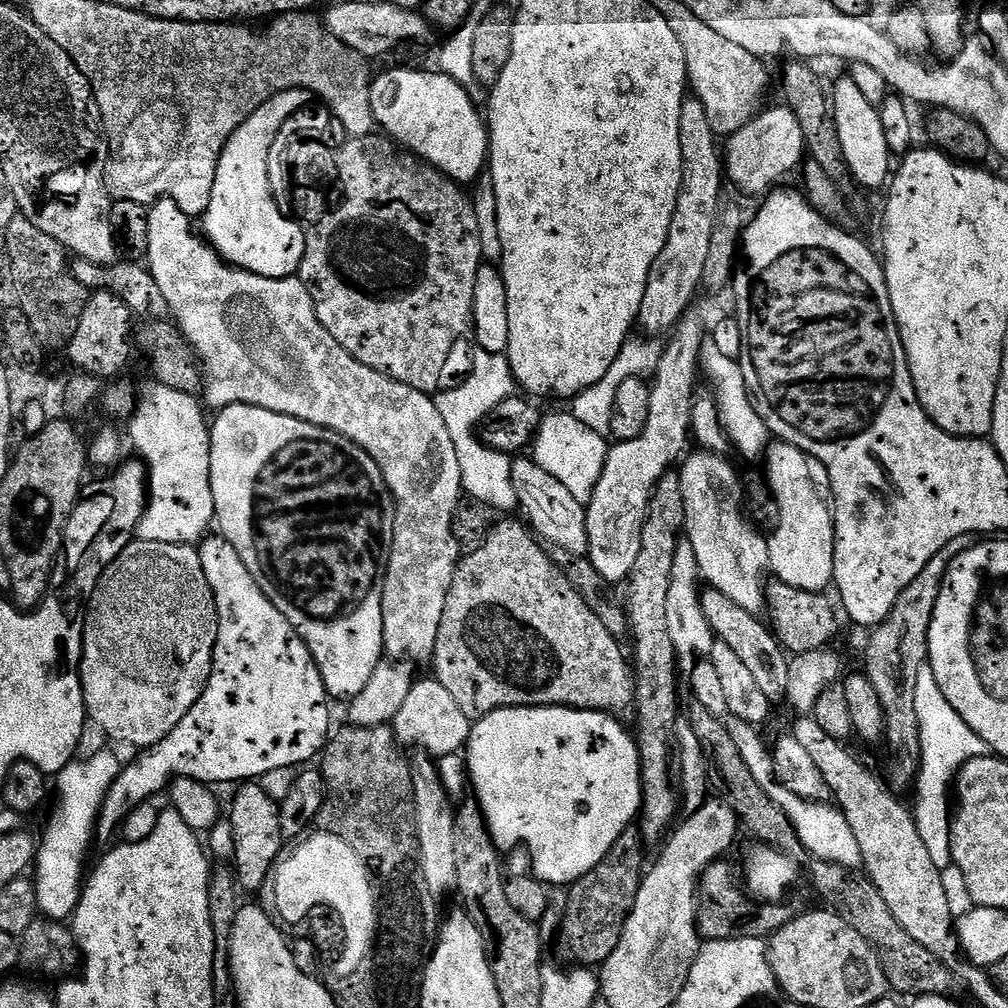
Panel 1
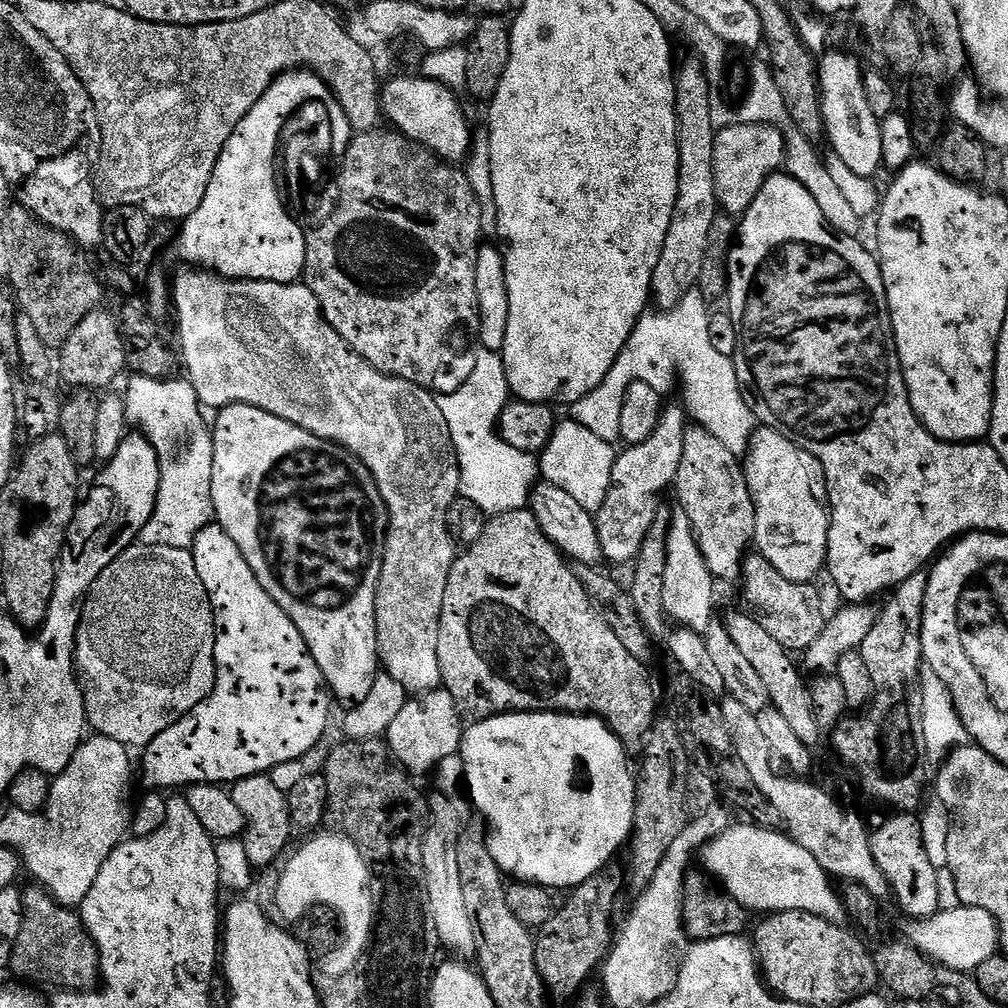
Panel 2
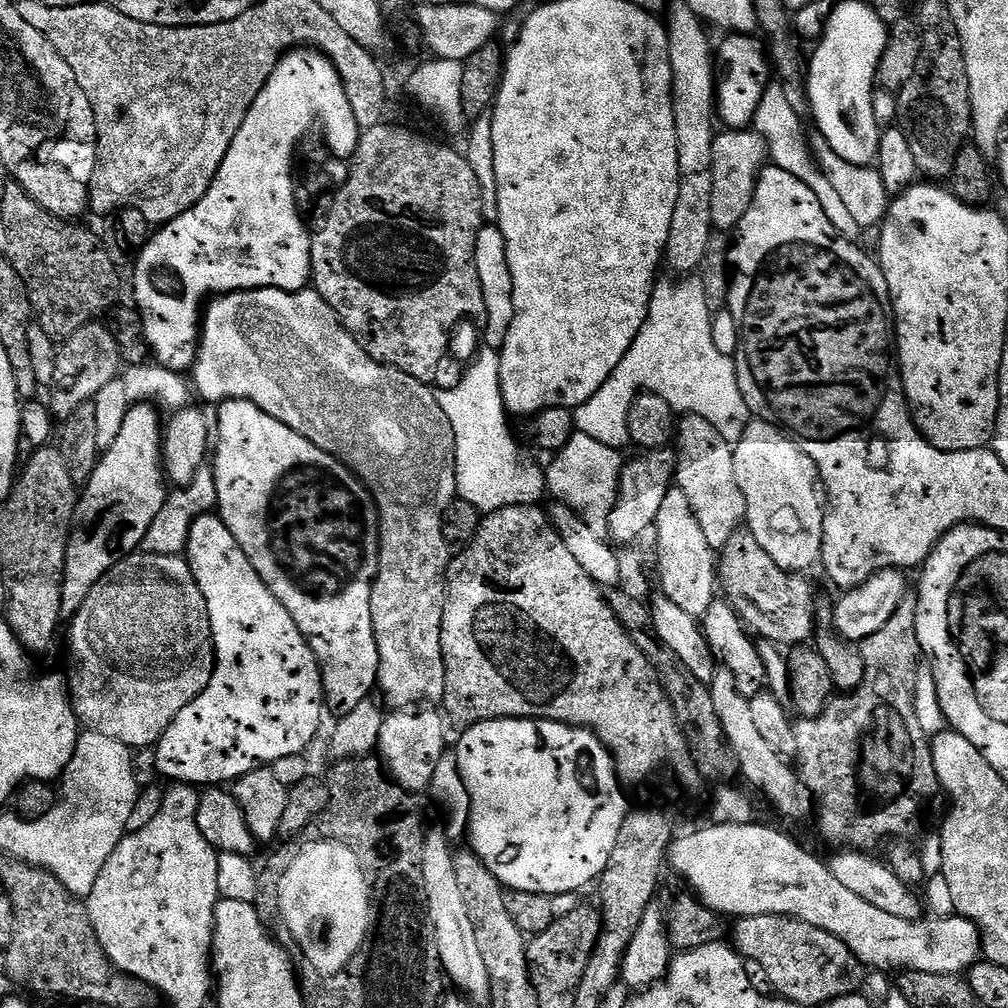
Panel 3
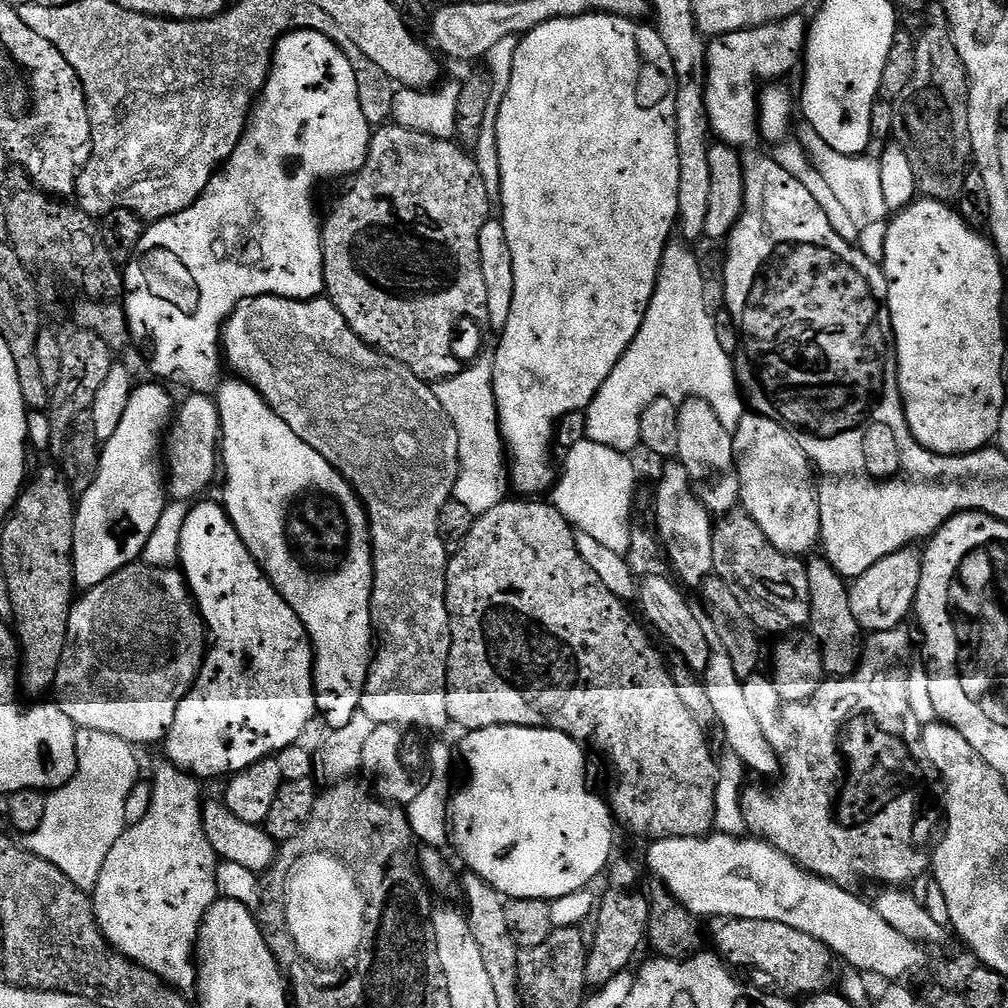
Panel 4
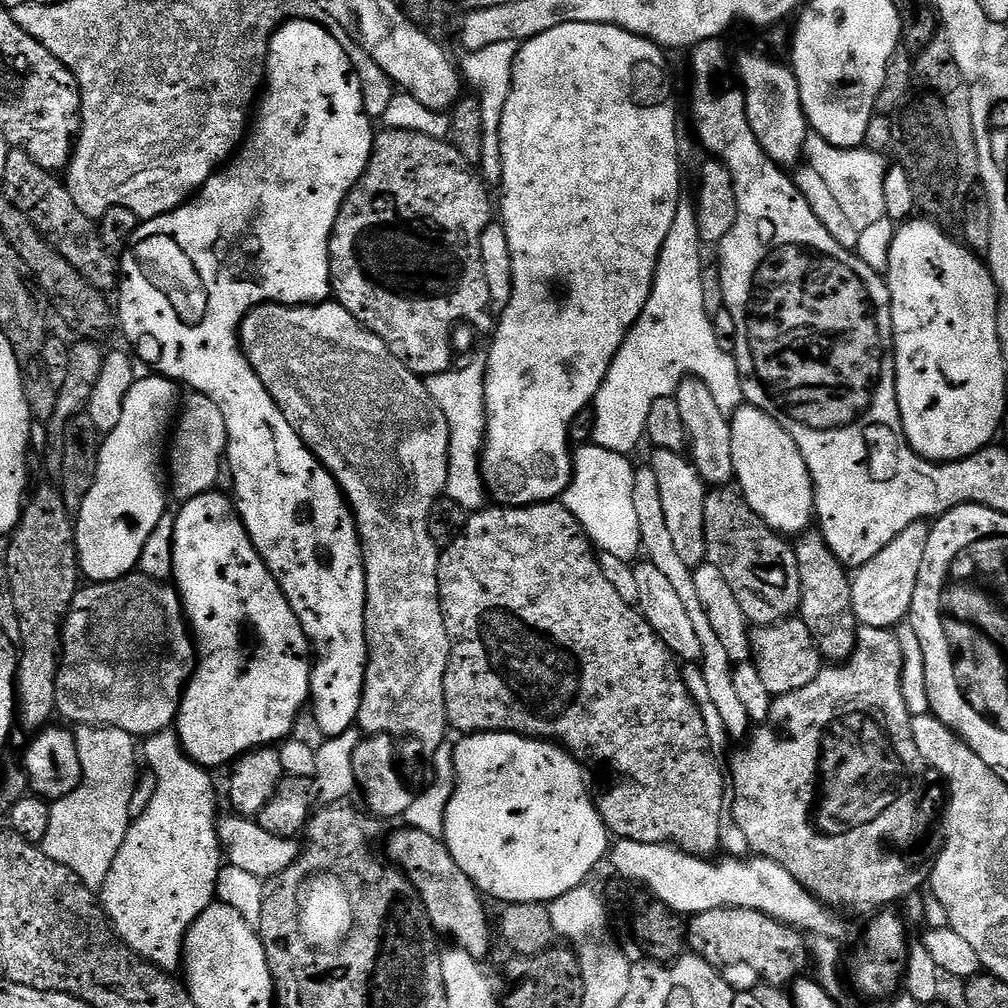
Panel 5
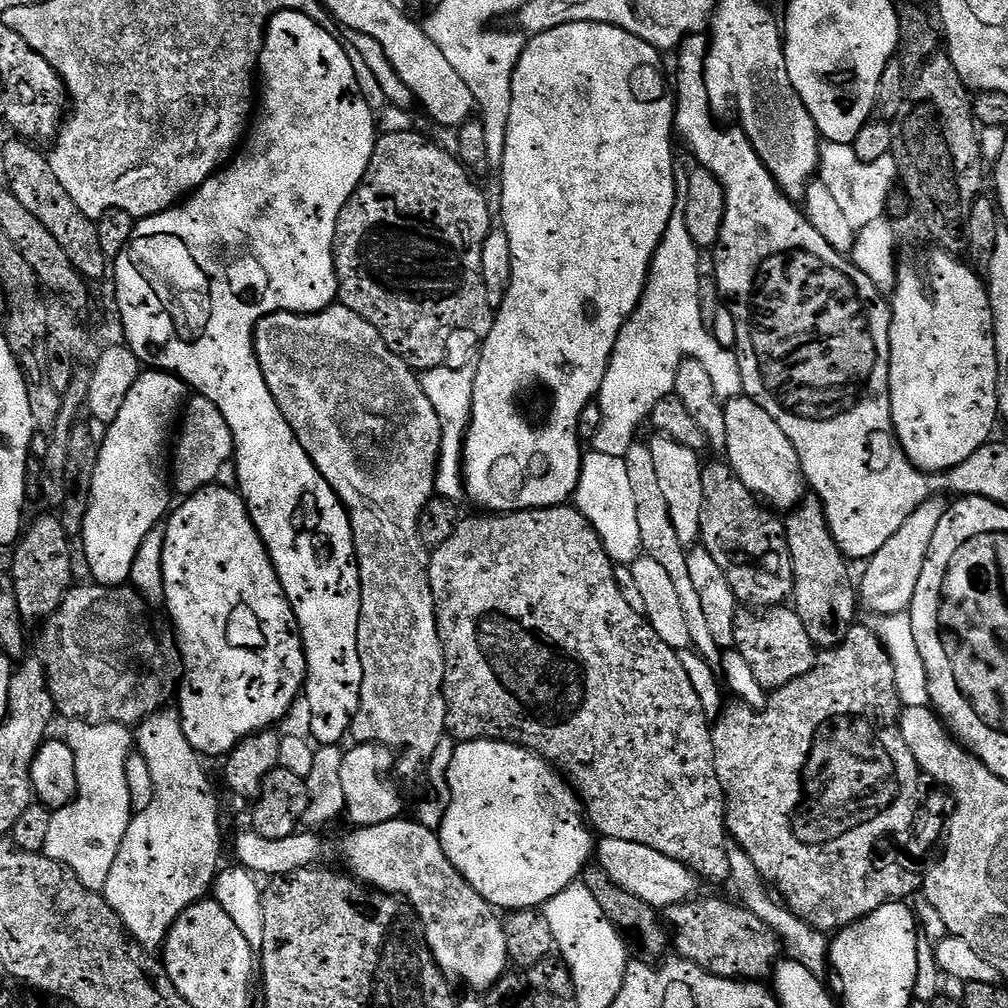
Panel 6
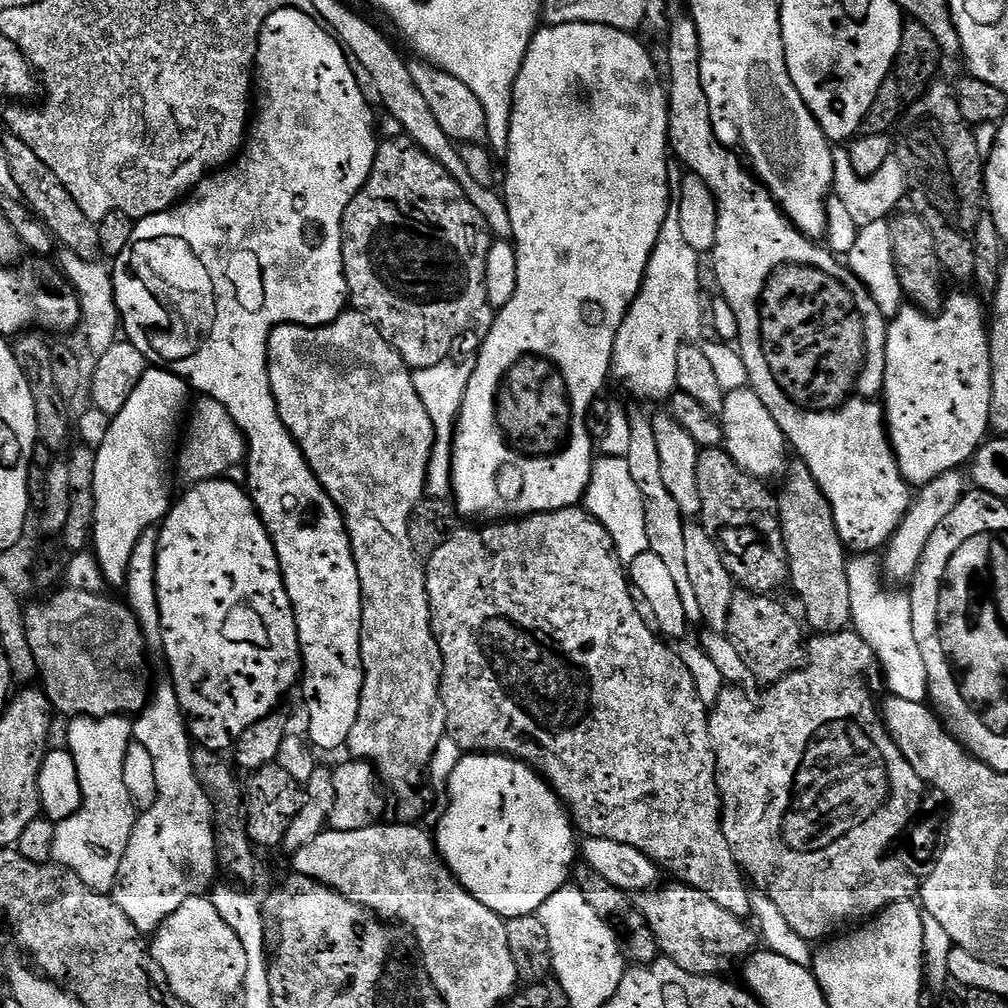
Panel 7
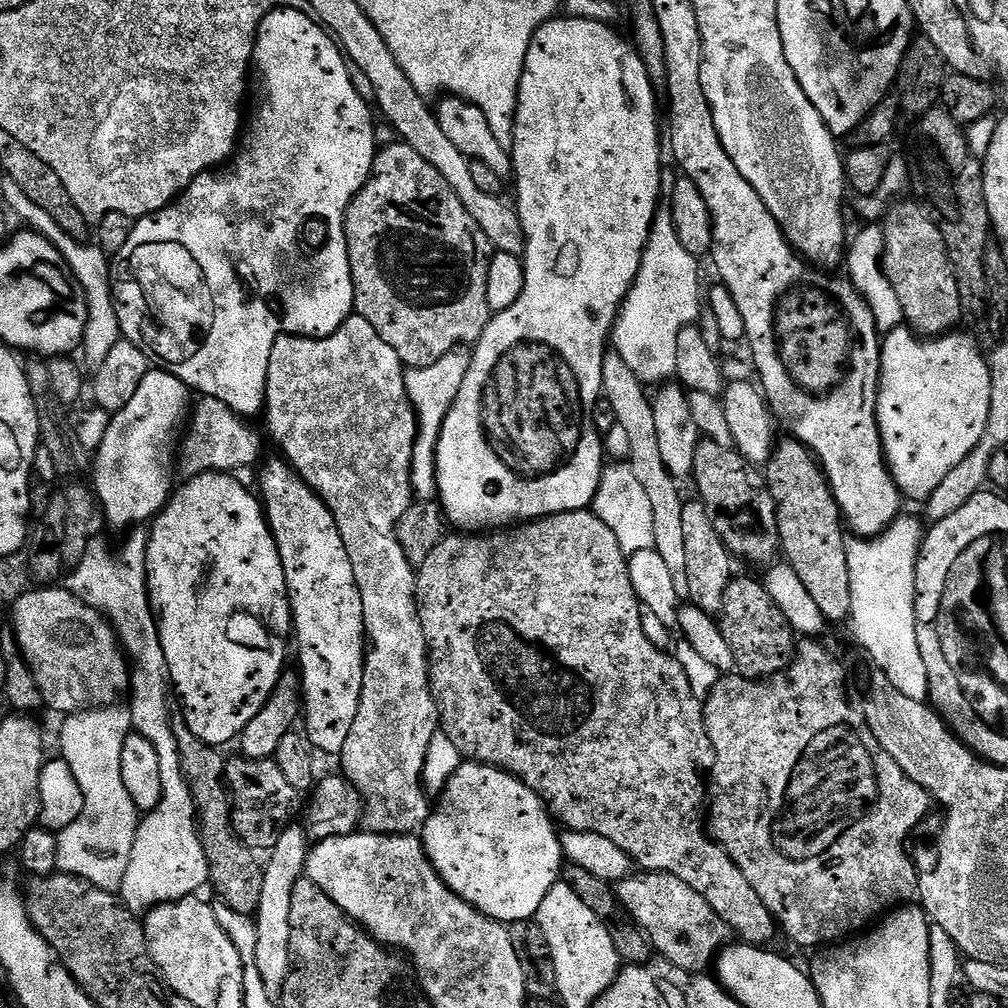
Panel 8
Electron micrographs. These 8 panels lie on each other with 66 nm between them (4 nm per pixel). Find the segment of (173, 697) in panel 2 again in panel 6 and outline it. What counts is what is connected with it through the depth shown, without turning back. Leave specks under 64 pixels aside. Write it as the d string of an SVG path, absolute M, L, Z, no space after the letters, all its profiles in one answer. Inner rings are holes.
M87 582L79 588L73 586L69 588L66 598L62 602L62 606L58 606L58 610L52 616L47 617L44 628L44 652L42 658L48 667L48 685L50 686L50 694L56 703L57 713L61 717L65 716L68 722L83 722L86 724L126 724L135 726L140 724L148 716L153 716L159 712L161 708L169 703L168 700L177 695L178 685L182 680L182 661L180 659L180 649L176 642L176 637L171 631L159 632L156 624L152 621L150 605L135 588L131 586L121 586L119 588L105 588L104 585L95 582Z

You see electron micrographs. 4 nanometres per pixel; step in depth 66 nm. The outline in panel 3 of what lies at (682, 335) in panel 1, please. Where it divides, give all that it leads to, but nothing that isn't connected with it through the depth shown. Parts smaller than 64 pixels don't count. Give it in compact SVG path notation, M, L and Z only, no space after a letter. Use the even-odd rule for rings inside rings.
M673 449L651 451L646 460L627 461L620 473L618 494L613 511L608 520L607 533L623 546L630 544L644 529L656 523L659 507L673 485L676 456Z

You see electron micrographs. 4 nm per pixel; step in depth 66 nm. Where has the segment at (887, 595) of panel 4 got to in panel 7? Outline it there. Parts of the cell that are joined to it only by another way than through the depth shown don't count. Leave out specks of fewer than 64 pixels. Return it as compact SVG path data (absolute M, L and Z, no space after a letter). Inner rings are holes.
M956 469L932 479L913 495L907 514L896 528L896 533L888 541L886 551L883 553L885 556L882 556L882 564L887 575L889 572L896 580L911 581L916 574L916 567L920 565L922 554L926 550L926 542L930 542L934 530L938 530L938 526L942 526L942 522L946 522L946 517L958 506L958 502L967 491L967 475L961 469Z

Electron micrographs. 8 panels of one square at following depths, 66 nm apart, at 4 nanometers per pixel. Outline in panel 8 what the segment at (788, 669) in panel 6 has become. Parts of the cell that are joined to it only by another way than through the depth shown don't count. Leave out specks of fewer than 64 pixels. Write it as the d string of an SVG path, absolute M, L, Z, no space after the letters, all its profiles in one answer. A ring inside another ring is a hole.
M737 575L726 586L726 598L722 598L722 610L718 617L722 638L734 654L735 671L750 680L765 680L792 664L796 656L797 633L793 632L786 614L778 610L774 598L764 589L759 579Z

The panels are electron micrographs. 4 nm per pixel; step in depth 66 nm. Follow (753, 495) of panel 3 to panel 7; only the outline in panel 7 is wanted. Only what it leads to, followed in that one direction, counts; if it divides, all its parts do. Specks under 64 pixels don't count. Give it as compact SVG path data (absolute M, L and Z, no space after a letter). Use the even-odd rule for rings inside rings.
M751 387L725 392L724 405L718 413L718 419L724 427L722 447L730 454L730 458L734 458L734 462L738 462L738 466L742 466L742 470L765 482L772 482L775 476L776 479L783 477L790 463L790 445L784 439L778 422L774 422L774 417L770 415L770 410L766 410L762 398L758 398Z

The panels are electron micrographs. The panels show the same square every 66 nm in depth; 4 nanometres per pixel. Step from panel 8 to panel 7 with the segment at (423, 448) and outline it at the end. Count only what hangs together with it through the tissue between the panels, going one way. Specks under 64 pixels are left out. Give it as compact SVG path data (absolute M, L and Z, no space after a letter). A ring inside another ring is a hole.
M449 358L438 362L438 366L417 368L412 373L414 390L418 390L418 398L422 398L422 406L426 406L426 414L430 414L430 422L434 422L436 441L432 457L428 462L425 493L433 500L446 500L452 496L452 442L456 435L456 419L460 417L460 407L466 394L466 386L470 386L472 364L455 364Z

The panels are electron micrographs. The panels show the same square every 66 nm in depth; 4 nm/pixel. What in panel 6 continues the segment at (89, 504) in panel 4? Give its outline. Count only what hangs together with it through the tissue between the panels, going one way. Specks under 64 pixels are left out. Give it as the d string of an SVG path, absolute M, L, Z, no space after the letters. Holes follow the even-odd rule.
M144 370L141 371L138 382L134 382L134 386L130 386L130 394L126 394L126 402L122 405L122 410L118 413L118 418L114 418L114 422L107 425L105 436L102 436L100 446L100 457L98 458L98 466L94 470L94 478L92 479L92 492L88 496L88 513L84 519L84 527L82 529L82 537L84 536L84 560L88 563L88 568L92 571L91 579L95 583L104 585L105 588L119 588L127 585L132 579L132 567L134 566L134 558L138 558L138 550L142 546L142 542L146 542L146 536L153 530L156 524L161 523L169 515L170 504L168 508L168 488L170 492L170 484L167 479L164 480L160 475L165 475L166 472L166 452L164 456L164 443L169 440L174 432L174 425L178 420L178 413L185 407L186 404L186 385L179 376L171 376L169 372L159 370Z

